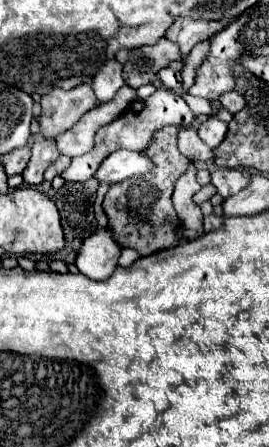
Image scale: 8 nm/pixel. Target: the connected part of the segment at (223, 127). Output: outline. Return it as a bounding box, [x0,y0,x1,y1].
[199,117,227,149]

